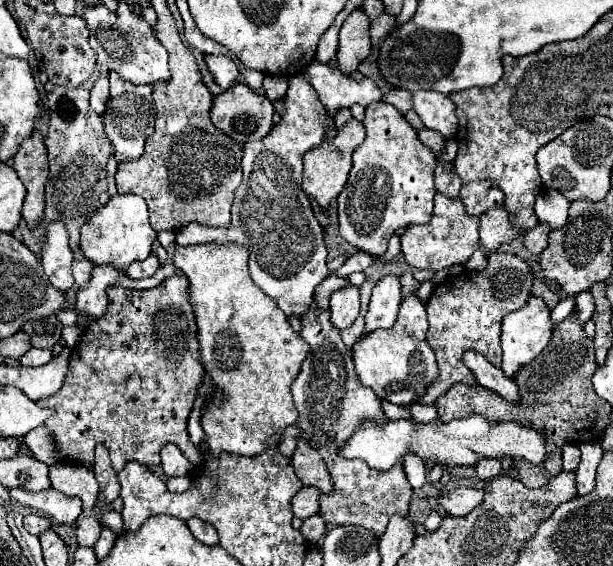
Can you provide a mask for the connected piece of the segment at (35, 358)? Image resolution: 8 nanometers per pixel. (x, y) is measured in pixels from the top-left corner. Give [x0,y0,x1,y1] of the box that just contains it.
[20,349,52,367]

